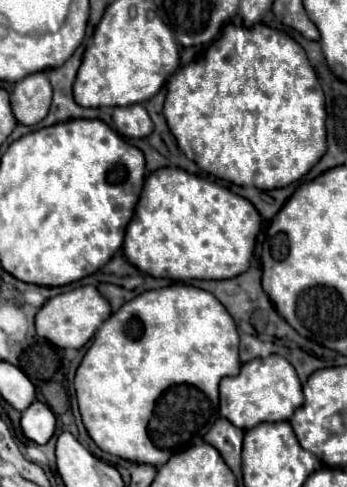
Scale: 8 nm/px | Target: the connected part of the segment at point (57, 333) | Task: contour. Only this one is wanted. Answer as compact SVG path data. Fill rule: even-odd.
M82 285L82 287L76 287L76 289L68 291L68 293L60 293L60 295L52 297L50 301L46 301L40 307L40 311L36 315L36 333L42 339L48 339L50 343L54 343L56 347L80 349L94 337L96 329L108 317L110 317L110 303L108 303L108 299L102 297L96 287Z

